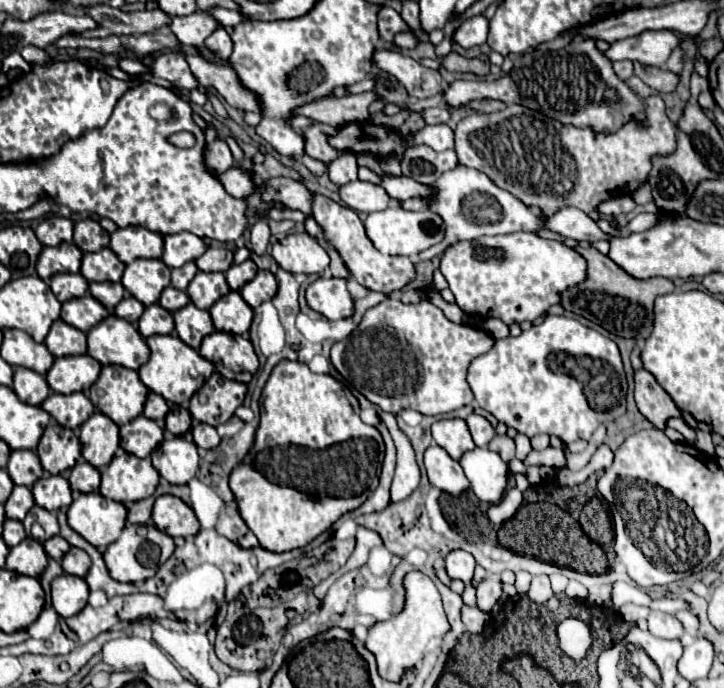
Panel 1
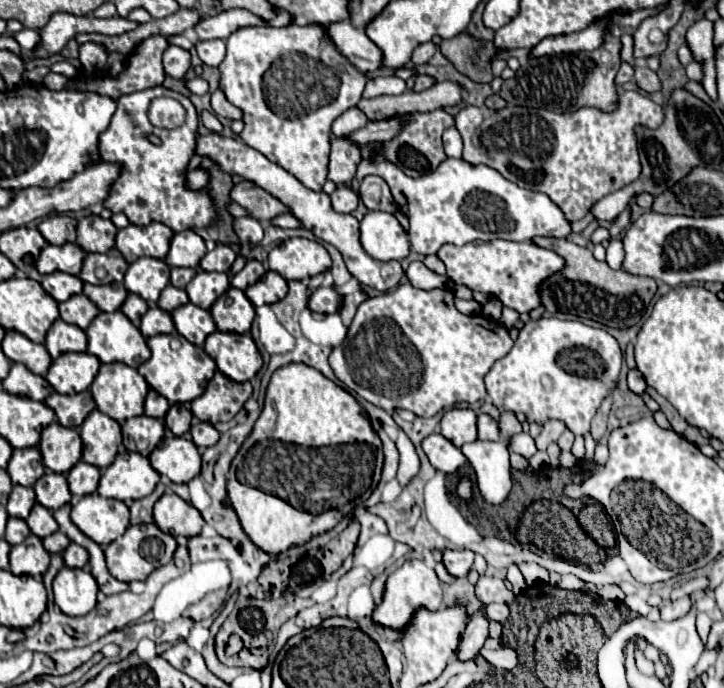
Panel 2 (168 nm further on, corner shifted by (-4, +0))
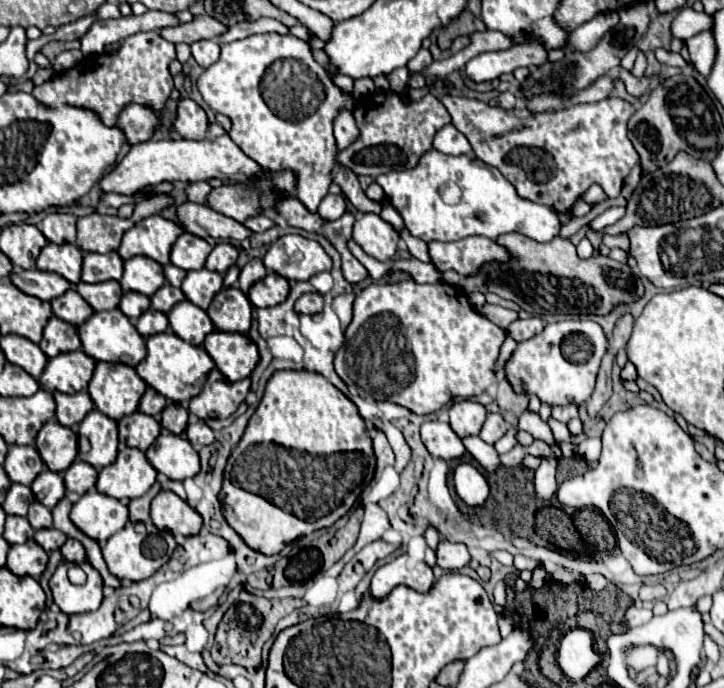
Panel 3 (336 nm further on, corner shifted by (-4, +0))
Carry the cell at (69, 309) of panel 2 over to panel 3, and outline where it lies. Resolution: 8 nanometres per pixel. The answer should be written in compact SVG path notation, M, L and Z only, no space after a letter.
M69 289L61 297L55 297L51 301L51 307L53 307L55 317L59 317L71 325L77 325L77 327L83 325L93 315L91 305L75 289Z

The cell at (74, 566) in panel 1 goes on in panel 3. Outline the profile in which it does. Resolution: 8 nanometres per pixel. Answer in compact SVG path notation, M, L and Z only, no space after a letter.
M67 539L65 545L61 547L61 553L71 563L83 563L85 561L85 549L77 539Z

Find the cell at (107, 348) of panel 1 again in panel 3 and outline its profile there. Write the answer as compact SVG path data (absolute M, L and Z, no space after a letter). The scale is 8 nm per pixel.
M121 309L111 311L99 311L93 313L81 327L79 327L79 339L83 345L83 351L93 357L95 361L107 361L107 363L125 363L129 367L137 367L145 355L145 339L137 333L137 329L129 323L129 319L121 313Z

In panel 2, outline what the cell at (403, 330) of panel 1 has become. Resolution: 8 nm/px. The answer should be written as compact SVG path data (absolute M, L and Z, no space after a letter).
M411 283L399 285L389 293L367 299L359 309L347 333L349 357L333 361L331 369L337 379L343 381L351 391L367 399L369 403L393 413L395 409L409 409L419 417L433 417L441 411L471 405L485 399L487 391L483 377L491 365L501 359L513 341L509 331L495 319L485 315L463 315L453 305L453 291L415 289Z

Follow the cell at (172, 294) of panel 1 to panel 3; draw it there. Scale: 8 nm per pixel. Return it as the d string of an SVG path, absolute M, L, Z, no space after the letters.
M165 283L161 289L157 289L157 293L151 297L151 309L155 311L161 311L161 313L167 313L173 305L177 305L179 301L183 301L185 295L181 289Z

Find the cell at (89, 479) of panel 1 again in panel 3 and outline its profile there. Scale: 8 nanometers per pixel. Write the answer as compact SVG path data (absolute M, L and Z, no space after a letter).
M77 459L77 461L73 461L73 465L65 471L63 481L65 481L65 489L67 489L67 491L75 491L75 493L83 495L83 493L87 493L91 487L95 487L95 483L97 483L97 471L95 471L89 463Z

